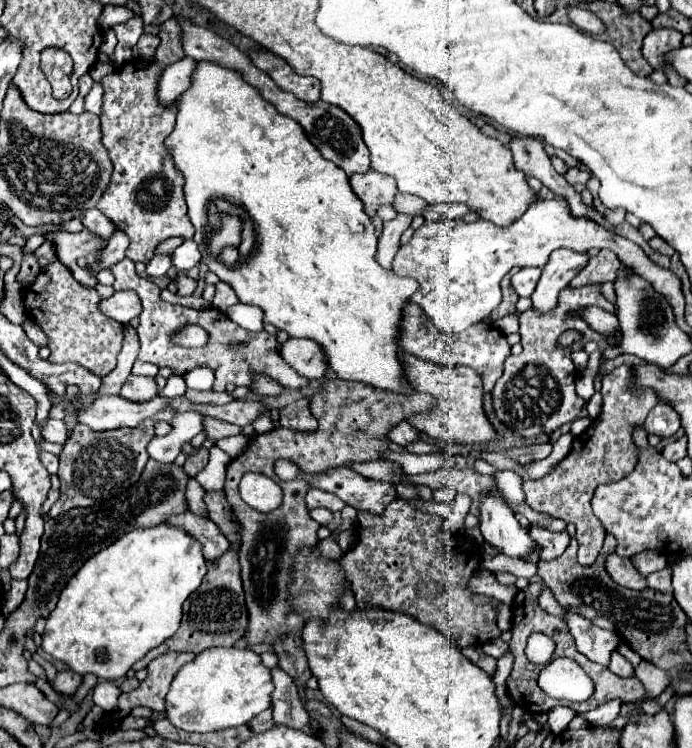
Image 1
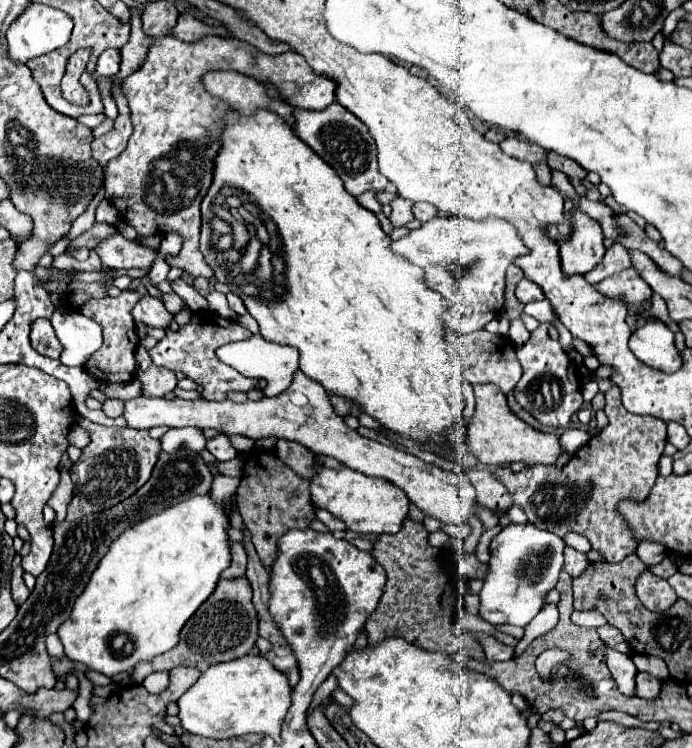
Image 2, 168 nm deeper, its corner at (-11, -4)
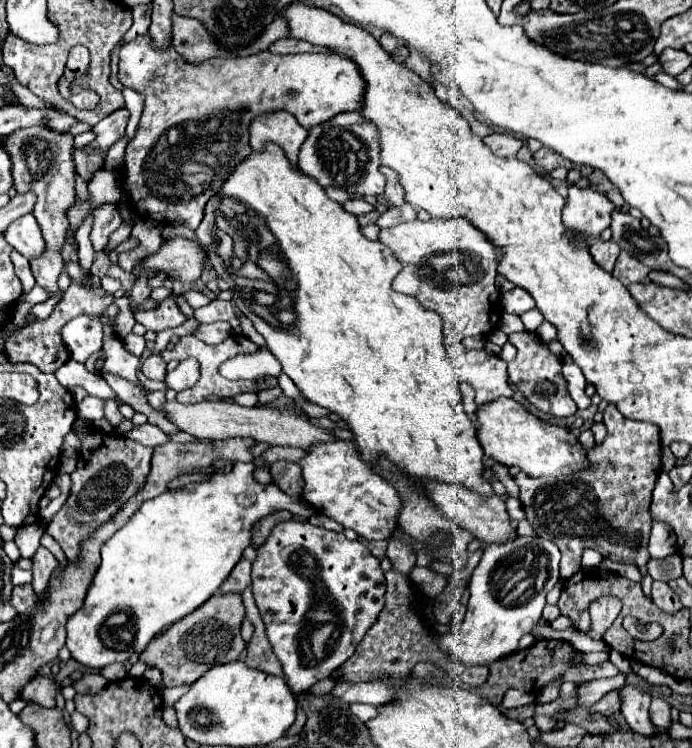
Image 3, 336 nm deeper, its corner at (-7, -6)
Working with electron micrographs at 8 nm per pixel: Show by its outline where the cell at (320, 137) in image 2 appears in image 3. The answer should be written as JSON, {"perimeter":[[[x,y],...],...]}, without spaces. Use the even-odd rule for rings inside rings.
{"perimeter":[[[361,112],[337,114],[333,120],[327,120],[325,124],[313,126],[309,130],[309,136],[299,152],[299,168],[303,174],[313,176],[321,186],[335,186],[349,194],[361,194],[361,196],[369,194],[369,196],[375,196],[379,204],[389,206],[387,200],[383,200],[385,176],[379,172],[379,136],[377,134],[379,132],[377,132],[375,124],[367,124],[367,120],[363,120]]]}

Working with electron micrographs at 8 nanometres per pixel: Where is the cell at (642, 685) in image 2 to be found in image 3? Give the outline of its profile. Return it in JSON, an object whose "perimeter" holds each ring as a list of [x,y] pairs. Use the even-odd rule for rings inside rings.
{"perimeter":[[[653,698],[653,700],[651,700],[649,714],[651,714],[651,722],[653,722],[659,730],[663,730],[663,732],[669,730],[669,726],[671,726],[671,706],[669,706],[665,700]]]}

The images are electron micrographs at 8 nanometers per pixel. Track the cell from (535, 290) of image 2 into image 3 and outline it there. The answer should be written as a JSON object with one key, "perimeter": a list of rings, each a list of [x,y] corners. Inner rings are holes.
{"perimeter":[[[519,286],[505,292],[501,296],[501,304],[503,304],[503,310],[507,314],[517,314],[517,316],[531,310],[531,308],[535,308],[535,300],[531,298],[531,294],[527,290],[519,288]]]}

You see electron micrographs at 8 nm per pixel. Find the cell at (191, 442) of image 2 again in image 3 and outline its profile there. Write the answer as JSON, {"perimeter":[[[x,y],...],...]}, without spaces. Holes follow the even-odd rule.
{"perimeter":[[[143,424],[143,426],[133,426],[127,434],[125,434],[127,438],[131,438],[131,440],[135,440],[137,444],[143,444],[143,446],[159,446],[159,444],[165,444],[169,438],[167,438],[167,434],[161,430],[161,428],[157,428],[157,426],[153,426],[153,424]]]}

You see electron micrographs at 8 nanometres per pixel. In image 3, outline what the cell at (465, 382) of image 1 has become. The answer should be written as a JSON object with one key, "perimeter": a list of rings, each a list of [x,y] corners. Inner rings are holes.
{"perimeter":[[[501,398],[479,408],[477,422],[479,422],[477,438],[483,444],[485,456],[505,466],[517,466],[531,478],[563,476],[589,468],[587,450],[573,432],[559,424],[549,424],[533,416],[529,410],[523,408],[523,404],[515,402],[513,398]]]}

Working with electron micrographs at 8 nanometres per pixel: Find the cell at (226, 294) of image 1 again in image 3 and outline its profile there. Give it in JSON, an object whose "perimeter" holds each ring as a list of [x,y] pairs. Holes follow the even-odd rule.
{"perimeter":[[[213,300],[209,306],[205,308],[199,308],[195,310],[195,320],[199,324],[211,324],[211,322],[217,322],[217,320],[233,320],[235,318],[235,308],[231,302],[225,302],[225,300]]]}

